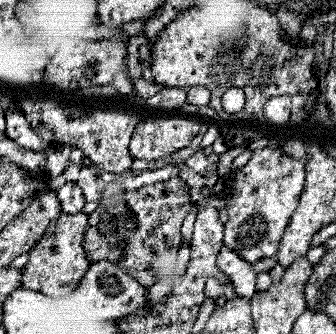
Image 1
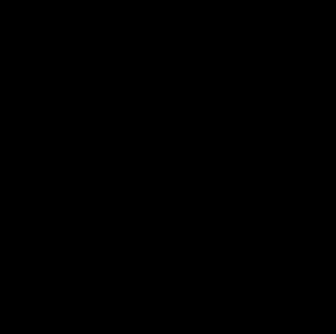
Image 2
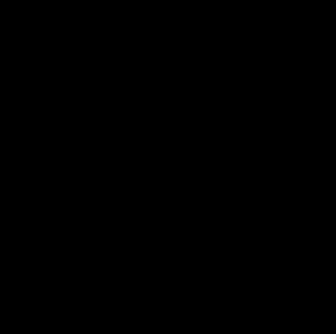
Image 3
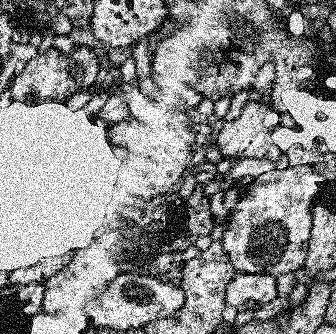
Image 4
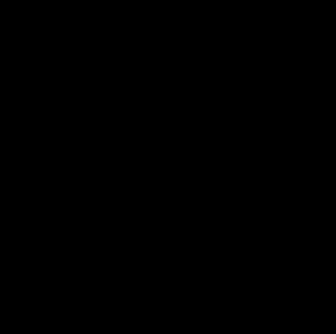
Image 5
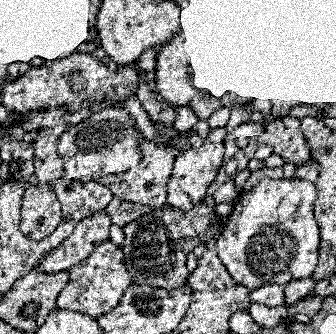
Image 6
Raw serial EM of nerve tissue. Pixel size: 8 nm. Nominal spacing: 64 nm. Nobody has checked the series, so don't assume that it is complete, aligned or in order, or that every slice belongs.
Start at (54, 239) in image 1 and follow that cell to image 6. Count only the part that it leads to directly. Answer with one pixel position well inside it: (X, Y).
(96, 285)

